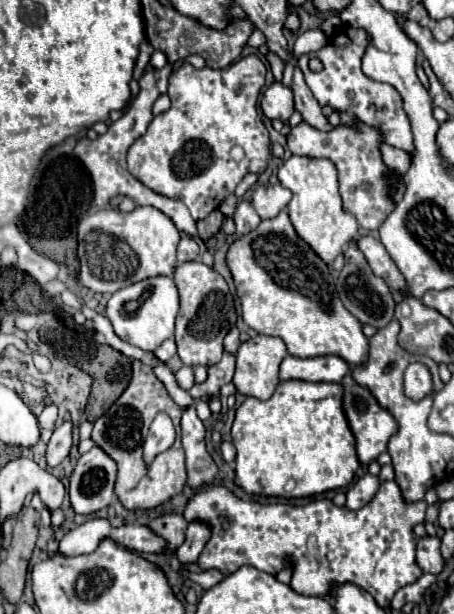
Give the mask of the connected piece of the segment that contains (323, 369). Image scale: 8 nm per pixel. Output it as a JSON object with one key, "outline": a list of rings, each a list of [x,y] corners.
{"outline":[[[286,356],[280,364],[280,380],[306,382],[340,382],[348,372],[348,364],[340,356],[296,358]]]}

